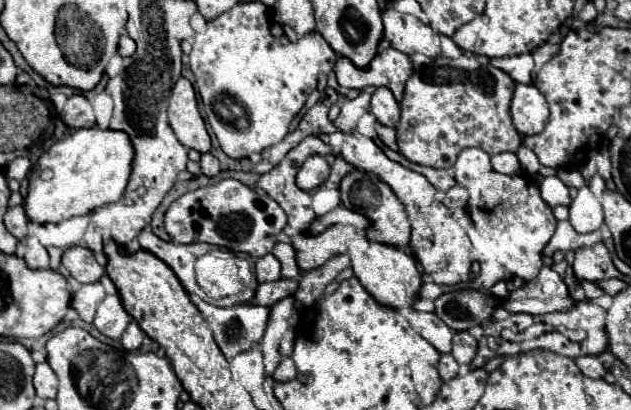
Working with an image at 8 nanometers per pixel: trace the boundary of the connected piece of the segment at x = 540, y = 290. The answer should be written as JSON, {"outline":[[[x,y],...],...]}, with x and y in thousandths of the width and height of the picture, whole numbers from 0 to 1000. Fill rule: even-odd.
{"outline":[[[861,649],[848,683],[813,712],[803,712],[800,688],[784,693],[778,707],[784,722],[807,722],[807,741],[797,746],[813,766],[867,766],[908,741],[899,717],[899,698],[873,649]]]}

